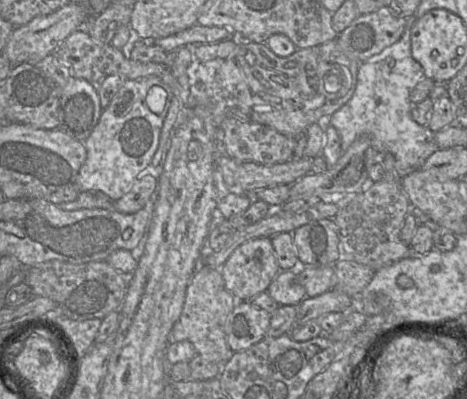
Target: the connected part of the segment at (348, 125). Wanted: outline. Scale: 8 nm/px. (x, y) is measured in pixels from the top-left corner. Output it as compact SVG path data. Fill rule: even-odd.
M404 32L397 42L361 63L353 96L325 122L338 131L342 153L346 152L359 137L367 137L379 155L386 153L394 155L399 172L409 173L421 169L426 159L439 149L434 139L434 132L428 126L419 125L411 116L413 104L410 101L410 93L424 78L422 66L412 57L411 32Z

